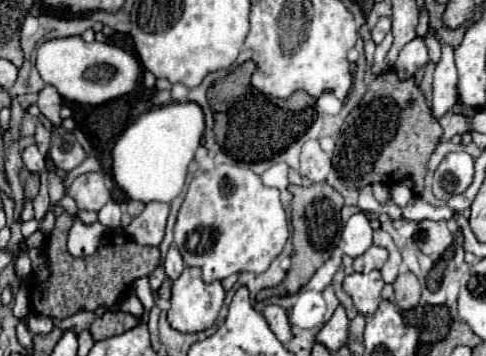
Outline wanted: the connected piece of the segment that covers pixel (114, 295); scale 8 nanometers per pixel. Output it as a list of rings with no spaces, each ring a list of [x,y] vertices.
[[[63,212],[53,232],[49,234],[47,260],[51,264],[51,278],[45,284],[37,284],[31,290],[33,310],[53,318],[67,318],[79,310],[95,310],[97,306],[113,306],[121,300],[133,282],[141,276],[151,274],[159,266],[159,250],[155,246],[139,246],[127,240],[123,234],[105,234],[97,252],[93,256],[75,258],[67,252],[67,234],[73,224],[73,218]]]

